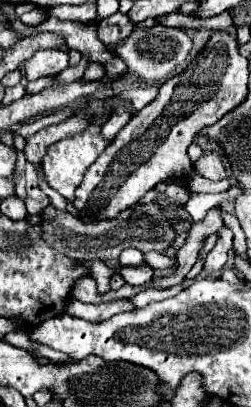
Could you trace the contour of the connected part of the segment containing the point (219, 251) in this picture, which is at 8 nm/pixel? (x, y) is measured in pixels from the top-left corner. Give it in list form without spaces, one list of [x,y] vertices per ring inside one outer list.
[[[224,227],[220,231],[220,239],[218,239],[216,247],[206,255],[204,271],[222,271],[224,265],[226,265],[226,261],[228,261],[230,249],[232,249],[232,231]]]

